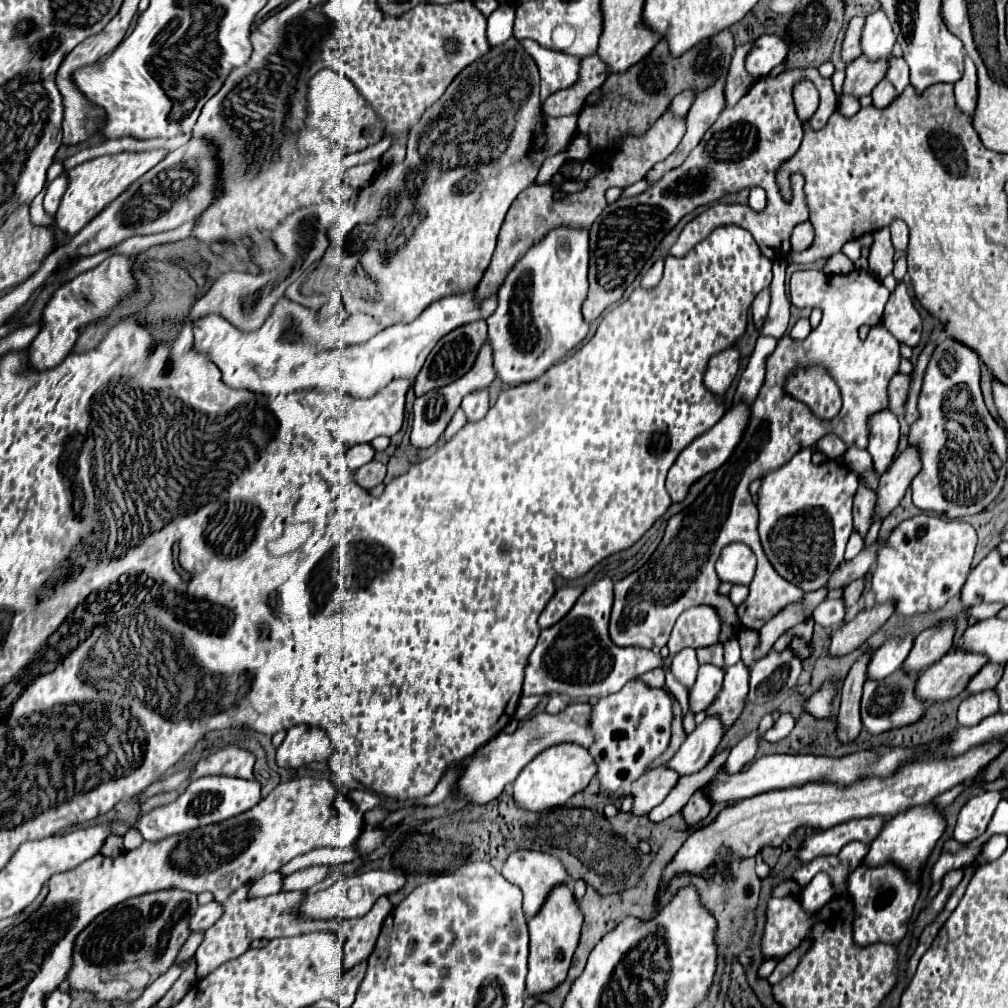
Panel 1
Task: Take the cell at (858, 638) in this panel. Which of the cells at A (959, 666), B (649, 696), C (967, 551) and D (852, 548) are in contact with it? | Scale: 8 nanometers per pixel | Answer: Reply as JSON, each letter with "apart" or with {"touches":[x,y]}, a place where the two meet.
{"A":"apart","B":"apart","C":{"touches":[885,602]},"D":"apart"}

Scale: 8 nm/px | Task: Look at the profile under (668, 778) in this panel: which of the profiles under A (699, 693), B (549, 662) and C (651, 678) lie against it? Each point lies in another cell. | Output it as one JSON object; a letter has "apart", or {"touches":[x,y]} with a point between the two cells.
{"A":"apart","B":"apart","C":"apart"}

